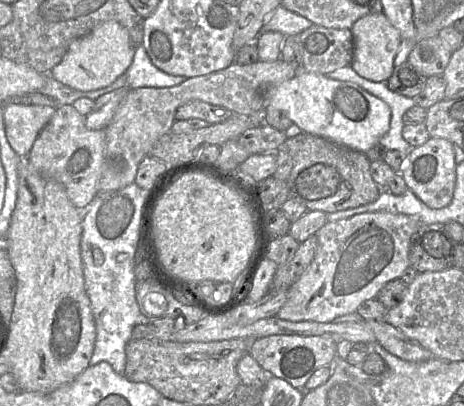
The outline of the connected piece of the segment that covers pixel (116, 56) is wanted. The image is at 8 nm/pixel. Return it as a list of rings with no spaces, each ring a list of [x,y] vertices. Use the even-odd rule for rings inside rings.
[[[105,21],[87,35],[74,40],[50,75],[58,82],[80,91],[97,90],[125,74],[132,64],[134,52],[135,47],[127,29],[117,21]]]

